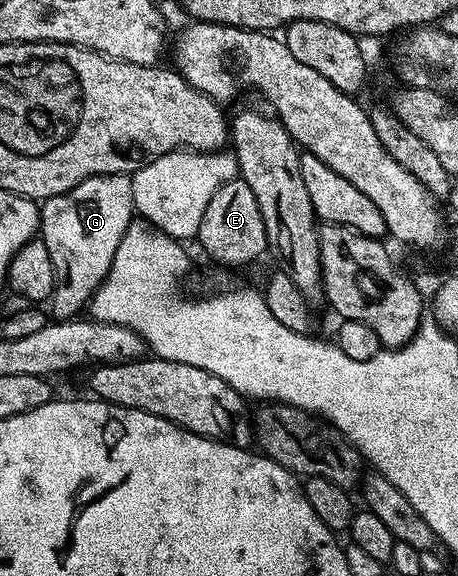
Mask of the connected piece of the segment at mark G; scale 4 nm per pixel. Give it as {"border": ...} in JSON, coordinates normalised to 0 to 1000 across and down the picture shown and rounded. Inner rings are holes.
{"border":[[[207,302],[166,319],[148,333],[98,345],[87,358],[87,418],[114,444],[120,484],[131,486],[131,500],[120,502],[105,519],[105,545],[116,557],[151,559],[168,554],[170,545],[190,536],[205,509],[236,479],[245,451],[269,417],[271,403],[293,382],[295,361],[288,340],[288,313],[275,302]]]}

